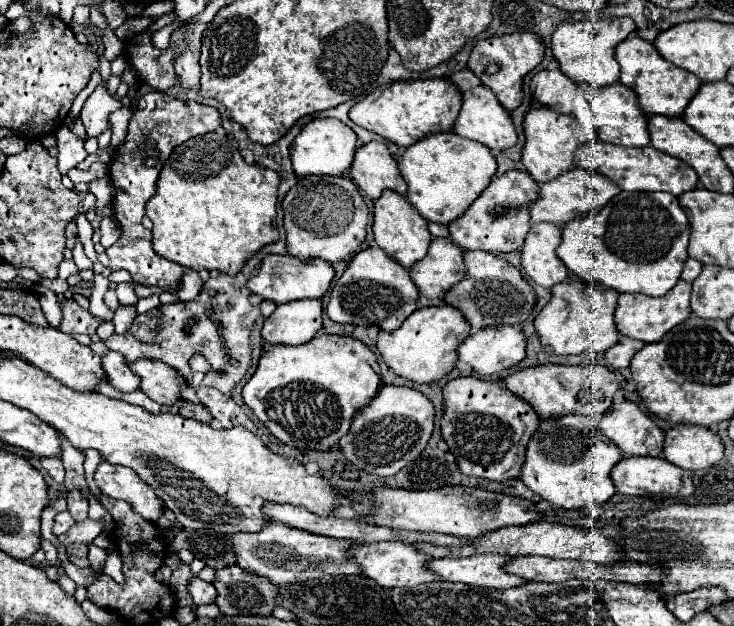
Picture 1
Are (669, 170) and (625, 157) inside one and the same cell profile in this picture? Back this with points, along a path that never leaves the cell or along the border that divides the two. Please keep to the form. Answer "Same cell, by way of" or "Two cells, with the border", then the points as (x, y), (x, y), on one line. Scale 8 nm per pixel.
Same cell, by way of (649, 169)

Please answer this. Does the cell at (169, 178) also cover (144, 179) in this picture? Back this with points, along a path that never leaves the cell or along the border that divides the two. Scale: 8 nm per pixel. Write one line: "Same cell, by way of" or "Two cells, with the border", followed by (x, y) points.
Two cells, with the border (146, 215), (145, 206), (156, 194), (156, 183), (165, 162), (169, 159), (171, 152), (185, 142)

